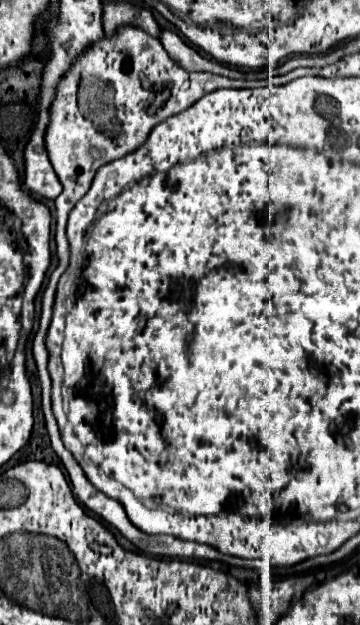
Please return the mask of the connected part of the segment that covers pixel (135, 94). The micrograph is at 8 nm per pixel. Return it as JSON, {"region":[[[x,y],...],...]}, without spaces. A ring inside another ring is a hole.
{"region":[[[126,24],[116,28],[116,32],[112,36],[102,36],[100,40],[96,40],[94,44],[90,44],[88,48],[84,48],[76,60],[72,62],[72,66],[68,68],[68,72],[62,76],[62,80],[56,84],[56,92],[54,92],[54,100],[50,104],[50,122],[46,128],[46,152],[48,158],[54,166],[54,172],[58,176],[58,180],[62,182],[62,194],[54,200],[56,204],[56,254],[58,254],[58,266],[50,276],[50,282],[42,294],[42,314],[38,320],[38,330],[32,336],[32,356],[37,367],[37,375],[41,386],[41,407],[44,414],[44,408],[51,410],[51,378],[48,372],[48,352],[44,348],[44,336],[46,330],[50,326],[50,318],[52,318],[52,302],[54,302],[54,292],[56,292],[56,282],[62,276],[62,272],[68,266],[68,242],[66,242],[66,220],[68,220],[68,212],[74,208],[74,204],[88,192],[92,178],[96,174],[96,170],[102,164],[108,164],[116,158],[126,156],[128,152],[136,150],[150,134],[150,130],[162,122],[168,116],[174,116],[178,112],[182,112],[184,108],[188,108],[190,104],[194,104],[200,96],[204,96],[206,92],[218,90],[218,88],[257,88],[265,86],[264,80],[246,80],[232,79],[218,76],[218,74],[210,74],[210,72],[190,72],[184,70],[178,62],[174,62],[168,52],[164,50],[162,42],[154,36],[150,36],[146,30]]]}

